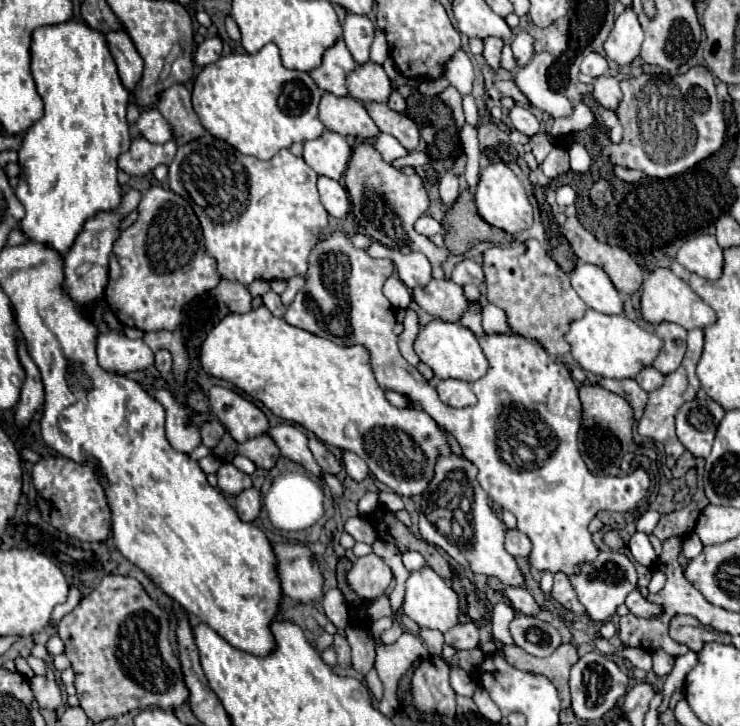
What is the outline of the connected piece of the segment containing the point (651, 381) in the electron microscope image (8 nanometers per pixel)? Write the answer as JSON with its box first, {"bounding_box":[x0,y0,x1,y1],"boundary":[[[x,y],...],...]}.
{"bounding_box":[636,366,664,392],"boundary":[[[646,366],[638,372],[636,382],[646,390],[652,392],[652,388],[660,388],[660,380],[664,380],[664,376],[654,368],[654,366]]]}

